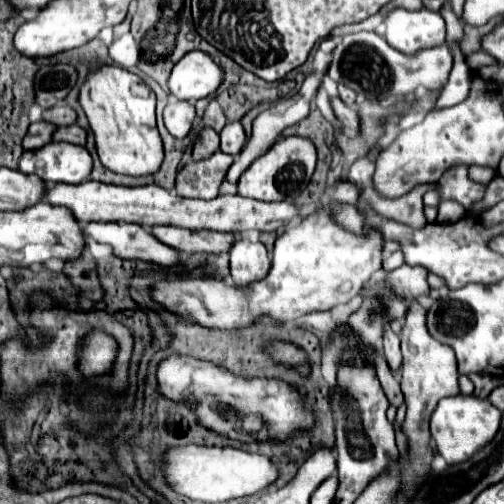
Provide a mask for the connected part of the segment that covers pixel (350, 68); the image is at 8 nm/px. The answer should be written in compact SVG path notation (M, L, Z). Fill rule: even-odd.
M359 32L343 36L343 42L335 48L329 76L345 84L347 88L363 94L371 100L385 100L385 98L409 98L415 94L419 86L425 90L443 90L453 66L453 58L449 48L443 44L439 48L421 50L415 56L407 56L387 44L385 38L377 36L375 32Z

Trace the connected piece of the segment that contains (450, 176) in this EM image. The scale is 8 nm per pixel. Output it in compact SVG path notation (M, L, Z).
M455 166L447 170L437 184L443 200L457 200L465 208L469 208L473 202L479 202L485 192L485 184L469 180L465 166Z

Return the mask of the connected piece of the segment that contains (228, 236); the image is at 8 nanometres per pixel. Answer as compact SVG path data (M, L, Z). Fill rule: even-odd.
M155 226L151 228L153 236L167 246L173 246L179 252L187 254L225 254L231 250L235 236L231 232L213 232L213 230L185 230L175 226Z

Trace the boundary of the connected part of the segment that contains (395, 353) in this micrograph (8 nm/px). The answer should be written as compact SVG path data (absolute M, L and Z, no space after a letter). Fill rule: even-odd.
M387 330L383 336L383 354L385 360L393 372L395 378L399 378L399 368L401 368L401 350L399 350L399 338L393 330Z

